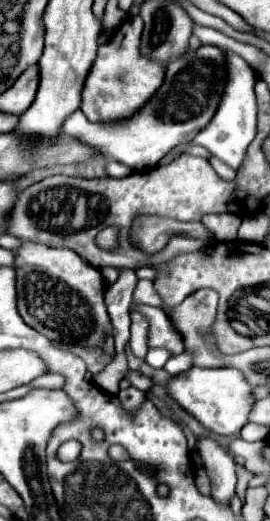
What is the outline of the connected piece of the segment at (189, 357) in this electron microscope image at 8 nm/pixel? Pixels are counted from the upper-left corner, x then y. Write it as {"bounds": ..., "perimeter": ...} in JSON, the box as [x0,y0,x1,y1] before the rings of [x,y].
{"bounds":[165,351,193,377],"perimeter":[[[183,351],[181,355],[175,355],[173,359],[167,361],[165,369],[175,377],[175,375],[181,375],[181,373],[187,373],[189,369],[193,367],[193,353],[191,351]]]}

